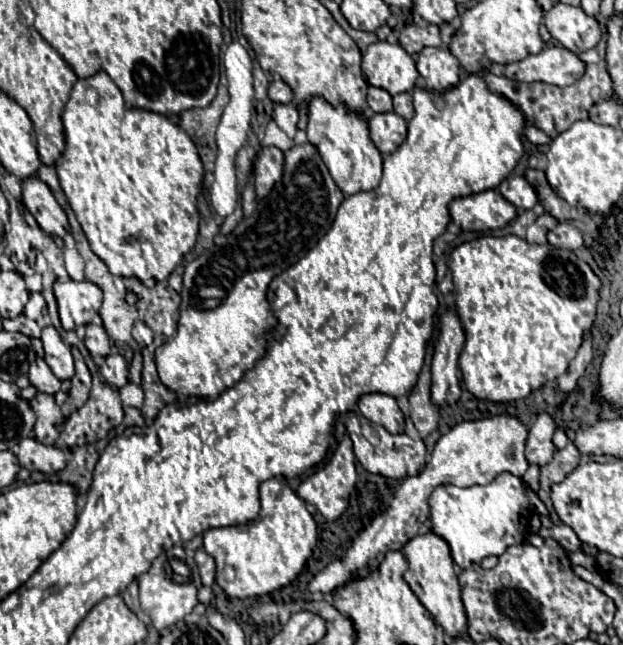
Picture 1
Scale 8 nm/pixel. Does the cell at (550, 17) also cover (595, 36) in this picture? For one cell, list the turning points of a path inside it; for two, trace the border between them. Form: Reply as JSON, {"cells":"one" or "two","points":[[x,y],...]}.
{"cells":"one","points":[[572,28],[581,46]]}

